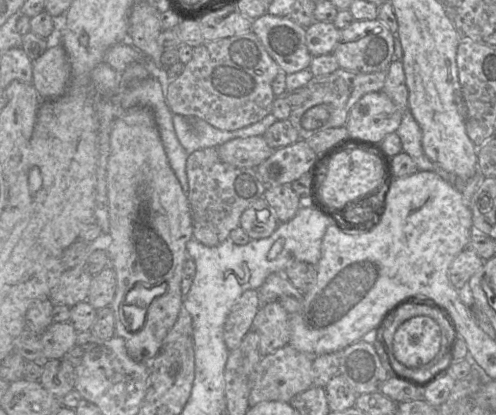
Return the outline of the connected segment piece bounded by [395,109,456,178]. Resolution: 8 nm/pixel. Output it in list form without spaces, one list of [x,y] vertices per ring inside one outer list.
[[[408,109],[404,112],[401,123],[395,133],[401,140],[402,151],[414,160],[419,171],[433,171],[444,178],[456,178],[441,169],[425,155],[422,148],[421,129]]]

